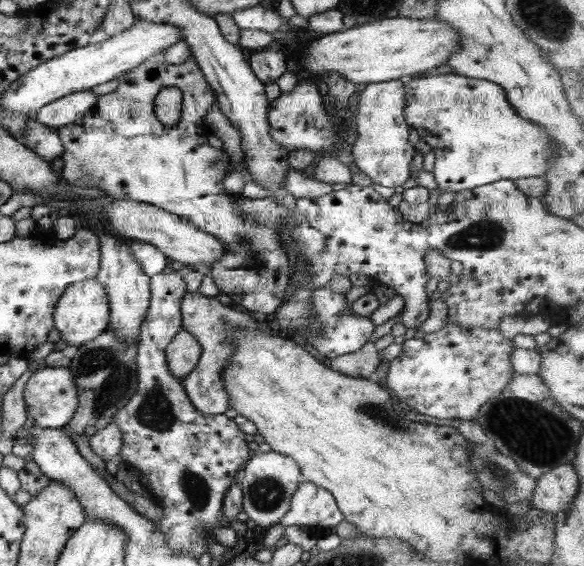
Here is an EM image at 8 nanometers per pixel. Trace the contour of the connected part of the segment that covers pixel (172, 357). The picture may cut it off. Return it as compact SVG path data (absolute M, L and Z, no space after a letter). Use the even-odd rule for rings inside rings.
M182 329L172 338L172 342L166 347L165 353L166 363L170 371L178 379L182 379L198 364L202 347L196 337Z

